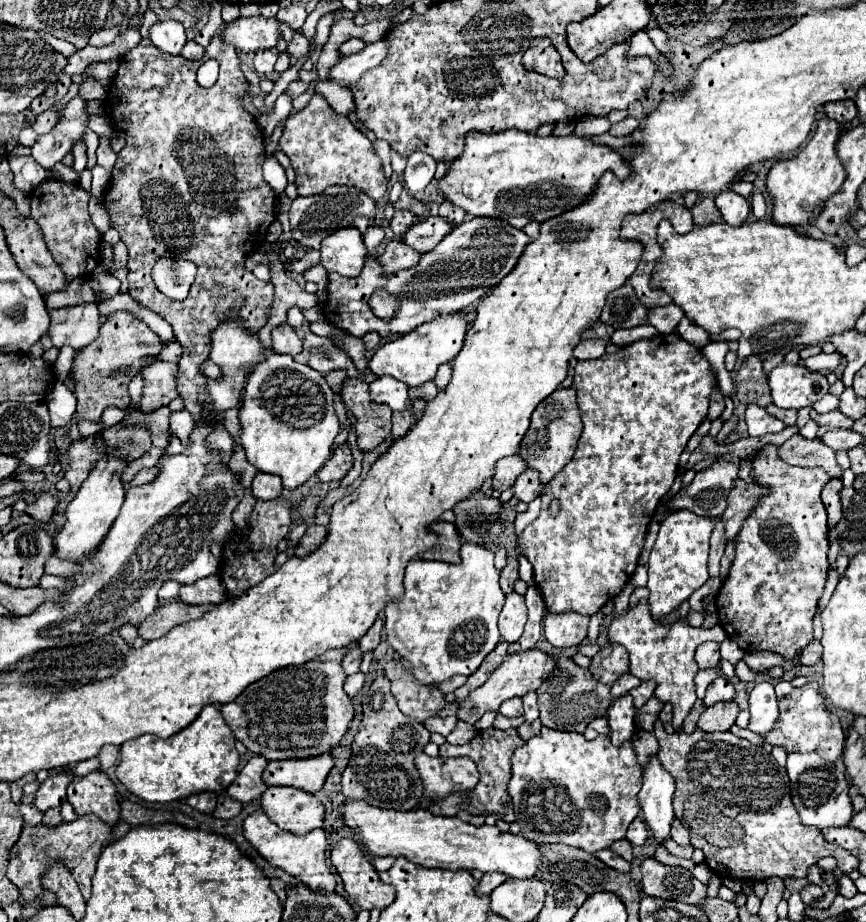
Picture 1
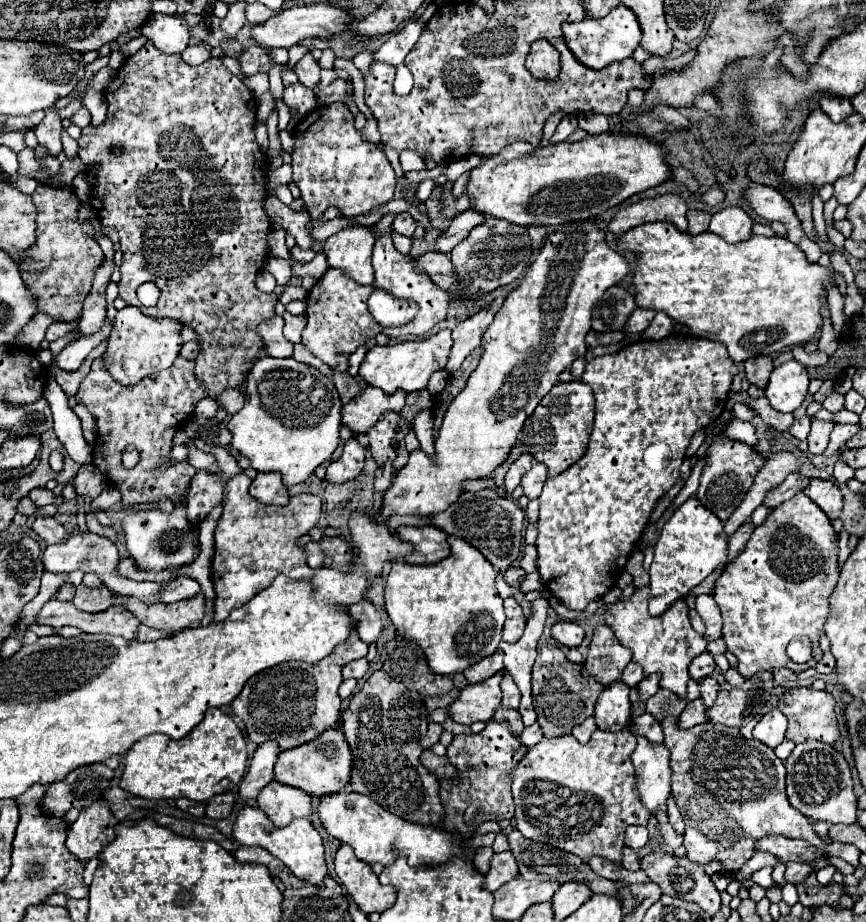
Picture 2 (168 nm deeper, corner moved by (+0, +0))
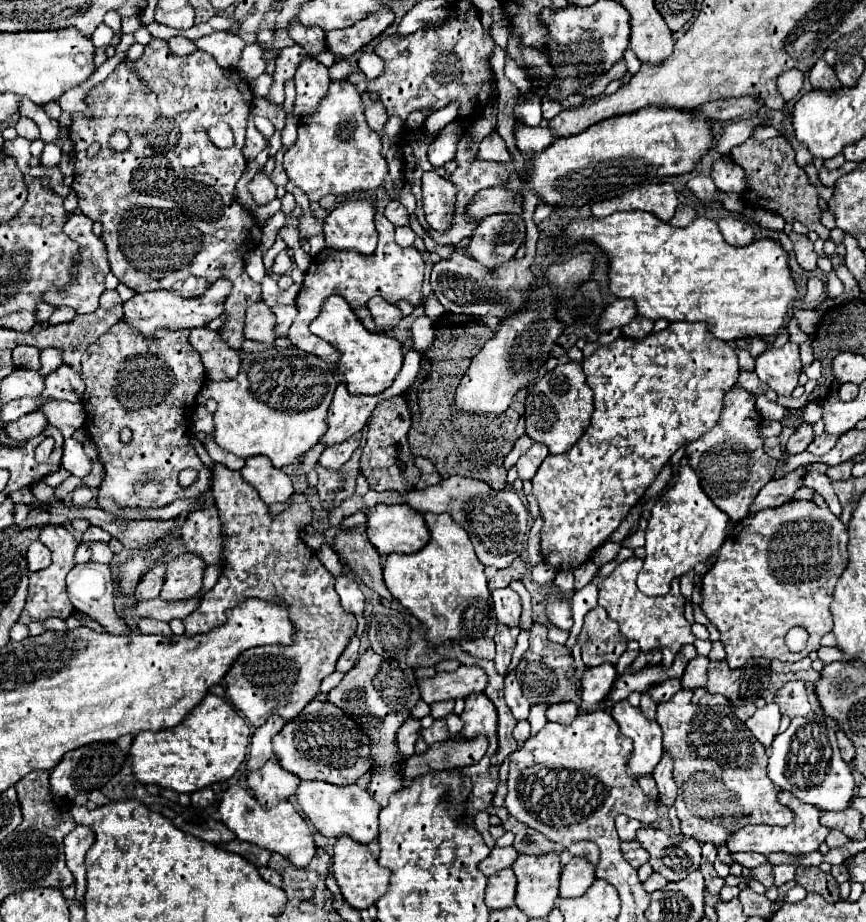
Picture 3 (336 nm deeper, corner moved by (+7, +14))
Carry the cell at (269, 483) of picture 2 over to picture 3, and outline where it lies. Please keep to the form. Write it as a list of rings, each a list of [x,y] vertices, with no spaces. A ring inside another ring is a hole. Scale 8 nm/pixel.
[[[265,456],[247,458],[245,466],[241,468],[241,476],[259,492],[261,500],[267,506],[275,502],[287,502],[293,494],[293,484],[289,476],[283,470],[275,468]]]

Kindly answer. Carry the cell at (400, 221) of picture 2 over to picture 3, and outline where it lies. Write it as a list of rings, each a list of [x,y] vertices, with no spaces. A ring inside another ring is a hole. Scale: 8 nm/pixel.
[[[391,200],[385,208],[385,216],[389,222],[393,222],[395,226],[409,226],[409,214],[405,210],[405,206],[397,200]]]

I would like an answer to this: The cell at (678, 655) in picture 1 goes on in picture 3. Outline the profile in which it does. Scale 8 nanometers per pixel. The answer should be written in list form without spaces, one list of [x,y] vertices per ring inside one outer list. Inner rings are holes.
[[[631,556],[623,560],[605,580],[599,582],[599,606],[607,610],[607,614],[619,624],[621,634],[627,640],[637,640],[641,646],[641,652],[649,652],[659,648],[663,652],[663,668],[669,668],[675,660],[675,654],[683,644],[695,642],[695,636],[691,632],[691,624],[685,622],[683,615],[687,600],[680,592],[679,578],[673,580],[671,590],[665,596],[645,596],[637,590],[635,578],[643,567],[643,560]]]

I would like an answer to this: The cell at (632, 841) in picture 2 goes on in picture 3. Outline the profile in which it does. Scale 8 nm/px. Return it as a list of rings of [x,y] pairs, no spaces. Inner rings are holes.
[[[617,816],[617,832],[619,832],[619,838],[621,840],[633,840],[635,838],[635,834],[637,834],[637,830],[643,826],[639,820],[633,820],[633,818],[629,818],[629,816]]]

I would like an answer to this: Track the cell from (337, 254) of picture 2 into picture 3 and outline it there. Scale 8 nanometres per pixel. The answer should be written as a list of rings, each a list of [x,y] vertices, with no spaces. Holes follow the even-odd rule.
[[[349,198],[323,220],[323,232],[327,248],[335,250],[361,250],[361,254],[373,254],[377,248],[375,228],[375,200]]]

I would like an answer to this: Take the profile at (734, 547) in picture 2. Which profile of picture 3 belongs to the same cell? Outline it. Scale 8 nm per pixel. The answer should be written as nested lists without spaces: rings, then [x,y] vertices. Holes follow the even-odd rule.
[[[799,466],[793,472],[789,472],[785,478],[779,480],[771,480],[765,488],[761,490],[761,494],[757,494],[757,502],[753,502],[751,512],[759,512],[763,508],[777,508],[789,500],[793,500],[793,494],[797,488],[803,486],[803,472],[807,470],[807,466]]]

